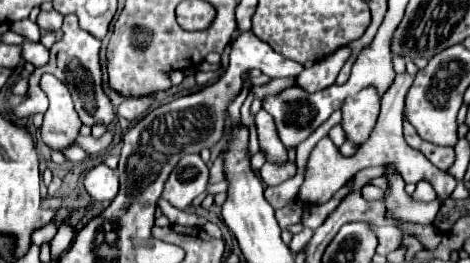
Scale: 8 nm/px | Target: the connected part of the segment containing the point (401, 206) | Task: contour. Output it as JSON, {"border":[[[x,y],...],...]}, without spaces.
{"border":[[[389,167],[387,173],[389,181],[391,181],[391,189],[385,191],[385,205],[389,207],[389,215],[397,217],[401,221],[413,221],[413,223],[433,223],[441,201],[433,199],[429,203],[421,203],[421,201],[413,201],[407,193],[405,193],[405,181],[401,179],[401,175]]]}

